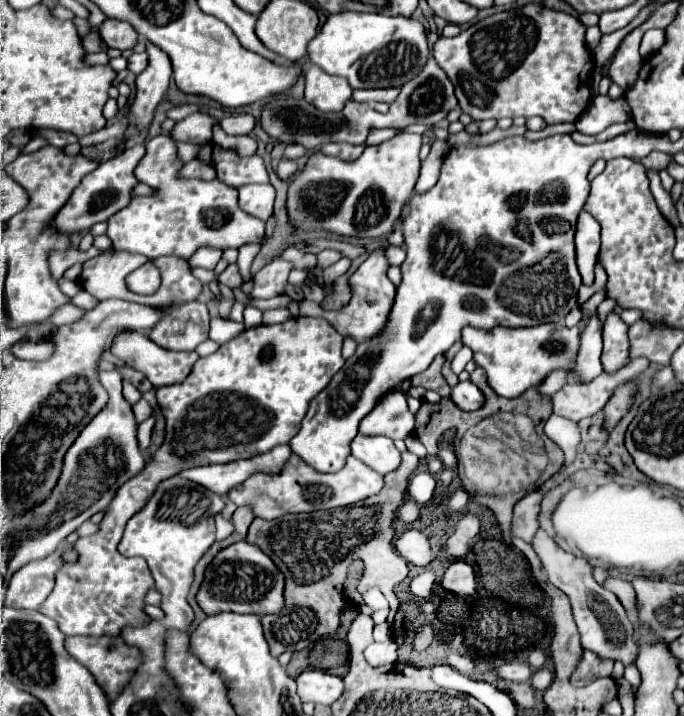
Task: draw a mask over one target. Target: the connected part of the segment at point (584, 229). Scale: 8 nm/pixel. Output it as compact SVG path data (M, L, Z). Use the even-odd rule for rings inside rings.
M585 210L579 214L577 232L575 232L575 250L577 250L577 268L585 286L593 284L593 266L599 254L599 222Z

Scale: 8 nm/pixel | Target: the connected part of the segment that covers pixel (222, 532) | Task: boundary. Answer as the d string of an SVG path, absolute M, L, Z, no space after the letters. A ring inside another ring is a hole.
M221 514L215 516L215 526L217 526L217 540L223 540L233 532L233 524L227 522Z

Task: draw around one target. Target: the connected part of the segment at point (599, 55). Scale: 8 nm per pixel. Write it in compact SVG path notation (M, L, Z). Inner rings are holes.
M651 4L651 6L645 6L645 8L639 12L639 16L637 16L635 20L632 20L626 27L609 34L602 35L599 44L592 52L597 66L603 67L607 63L610 57L617 50L623 38L633 29L637 28L641 22L645 22L653 8L655 8L653 4Z

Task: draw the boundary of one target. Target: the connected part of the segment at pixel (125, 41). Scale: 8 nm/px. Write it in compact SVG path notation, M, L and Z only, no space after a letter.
M109 18L99 26L99 36L109 48L119 48L119 50L133 48L137 42L137 32L133 30L133 26L129 26L129 22L109 20Z

